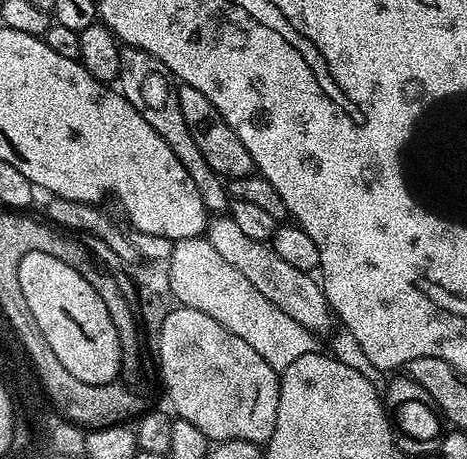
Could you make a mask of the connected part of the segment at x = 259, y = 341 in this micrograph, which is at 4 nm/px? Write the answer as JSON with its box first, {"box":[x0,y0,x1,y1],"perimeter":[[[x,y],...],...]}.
{"box":[167,236,320,373],"perimeter":[[[206,236],[174,240],[167,268],[169,289],[180,306],[199,309],[214,317],[225,329],[246,341],[278,373],[296,358],[320,350],[318,336],[268,301],[239,269],[216,252]]]}

